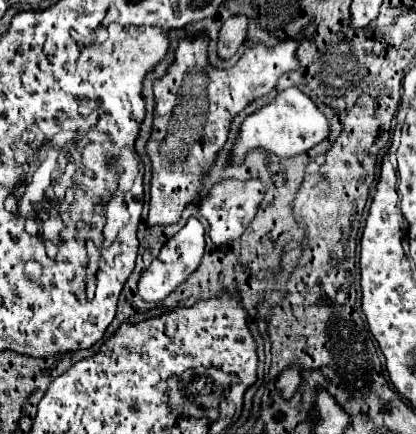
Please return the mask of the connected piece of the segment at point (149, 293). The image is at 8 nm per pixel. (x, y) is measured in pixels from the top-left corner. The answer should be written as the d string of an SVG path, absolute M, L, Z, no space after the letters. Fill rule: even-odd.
M190 218L188 224L176 236L172 236L164 244L164 248L158 254L158 258L142 274L142 278L138 282L140 298L146 300L146 302L160 302L160 300L164 300L172 290L176 290L178 284L182 284L198 268L202 254L204 254L204 226L198 220Z

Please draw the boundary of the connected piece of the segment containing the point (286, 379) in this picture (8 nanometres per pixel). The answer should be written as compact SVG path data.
M294 368L294 370L286 370L284 374L280 374L278 382L276 382L276 388L284 394L284 398L290 398L296 388L300 386L300 372Z

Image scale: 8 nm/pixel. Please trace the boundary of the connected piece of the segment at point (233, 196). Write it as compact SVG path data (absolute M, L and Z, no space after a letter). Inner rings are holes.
M208 32L182 36L174 52L174 62L164 78L154 82L154 124L150 140L146 142L146 154L152 162L150 180L150 212L146 224L170 226L180 220L182 210L190 202L198 202L198 210L210 222L210 238L216 246L226 246L240 238L252 222L252 198L264 200L266 186L260 178L240 180L250 182L250 192L238 194L226 180L216 182L212 188L204 188L206 170L214 166L218 152L224 148L230 124L238 112L242 112L252 100L272 92L282 74L296 70L298 42L284 38L276 46L264 46L262 42L246 48L234 68L216 70L208 62Z

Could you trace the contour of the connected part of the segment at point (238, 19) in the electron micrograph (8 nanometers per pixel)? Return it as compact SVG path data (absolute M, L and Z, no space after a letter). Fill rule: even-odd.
M234 16L230 20L224 22L222 30L220 30L220 42L218 42L218 54L222 58L230 58L238 46L242 44L244 40L244 34L246 34L246 18L244 16Z

